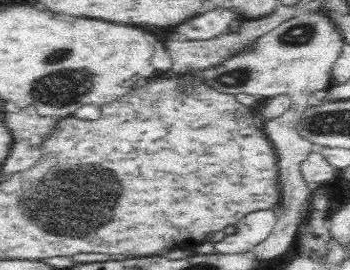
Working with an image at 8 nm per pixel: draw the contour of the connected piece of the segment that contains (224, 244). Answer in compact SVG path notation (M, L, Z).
M271 209L253 210L233 224L233 232L213 244L213 254L245 254L253 252L276 225L277 216Z

